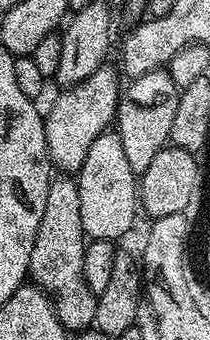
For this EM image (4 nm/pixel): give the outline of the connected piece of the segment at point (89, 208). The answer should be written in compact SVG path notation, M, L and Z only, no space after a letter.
M108 129L93 141L89 154L77 172L81 197L81 225L88 240L110 239L119 241L131 231L137 215L137 177L125 158L125 145L121 145L119 132Z

